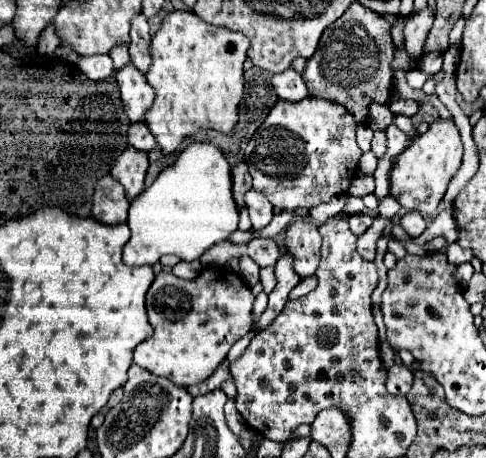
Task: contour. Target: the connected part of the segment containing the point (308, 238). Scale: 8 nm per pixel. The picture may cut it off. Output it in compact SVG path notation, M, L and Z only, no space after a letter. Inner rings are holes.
M295 221L287 229L285 247L295 257L295 271L299 277L315 275L321 261L321 237L317 225L311 221Z

